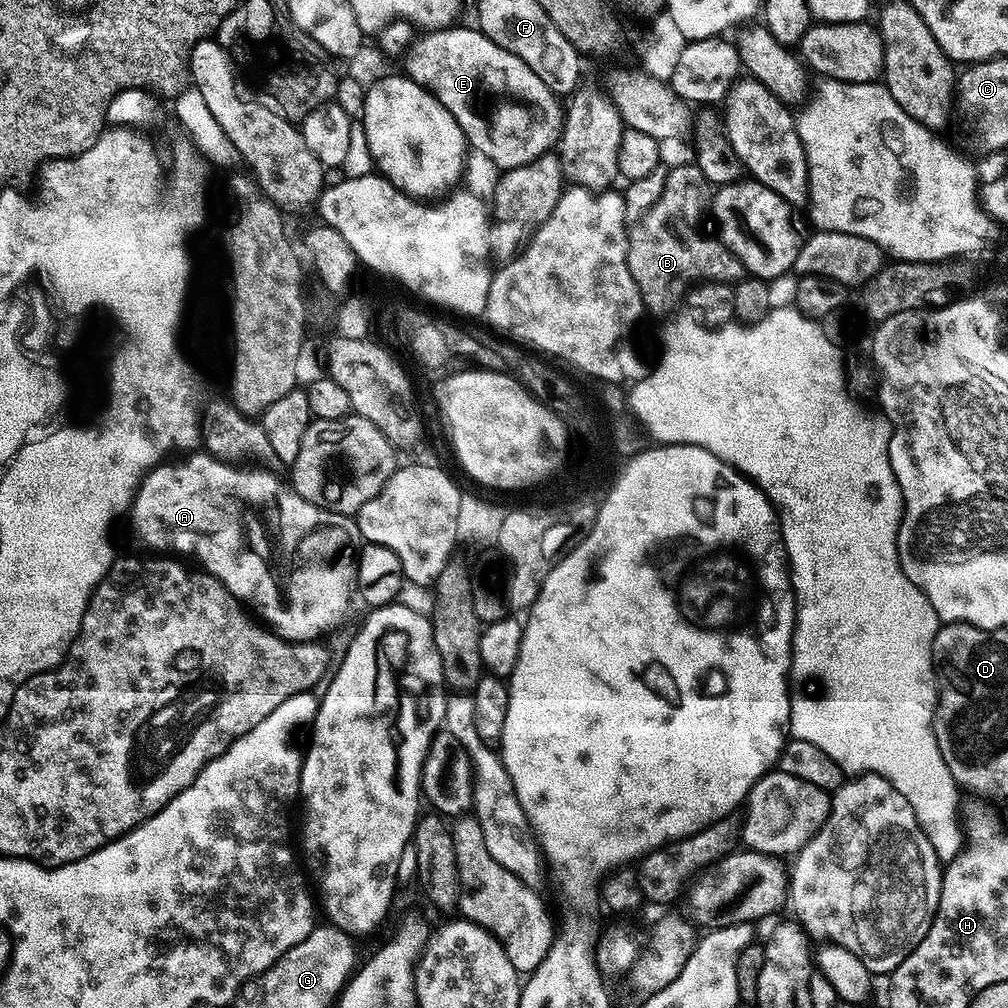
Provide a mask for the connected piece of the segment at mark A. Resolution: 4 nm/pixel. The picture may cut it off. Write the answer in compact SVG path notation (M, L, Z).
M204 450L185 456L188 457L185 460L178 461L177 464L168 464L169 462L157 464L140 484L140 489L137 490L130 509L132 528L136 531L137 538L146 547L156 548L152 550L160 554L169 552L179 554L181 557L193 556L197 560L195 563L203 571L209 572L214 578L218 578L218 582L222 582L222 586L226 586L226 590L230 590L230 594L234 594L236 600L239 600L241 604L251 609L271 631L275 632L277 636L281 636L283 640L291 640L298 644L307 644L309 642L319 641L321 638L324 638L320 636L334 631L343 622L344 615L348 612L348 603L351 602L352 596L354 600L353 581L356 579L356 557L358 555L358 543L356 544L358 533L355 519L351 515L342 512L331 512L330 510L319 508L310 502L306 502L297 492L289 490L285 486L285 483L283 486L274 475L268 472L259 472L261 470L259 467L235 466L233 463L224 463L208 455Z

